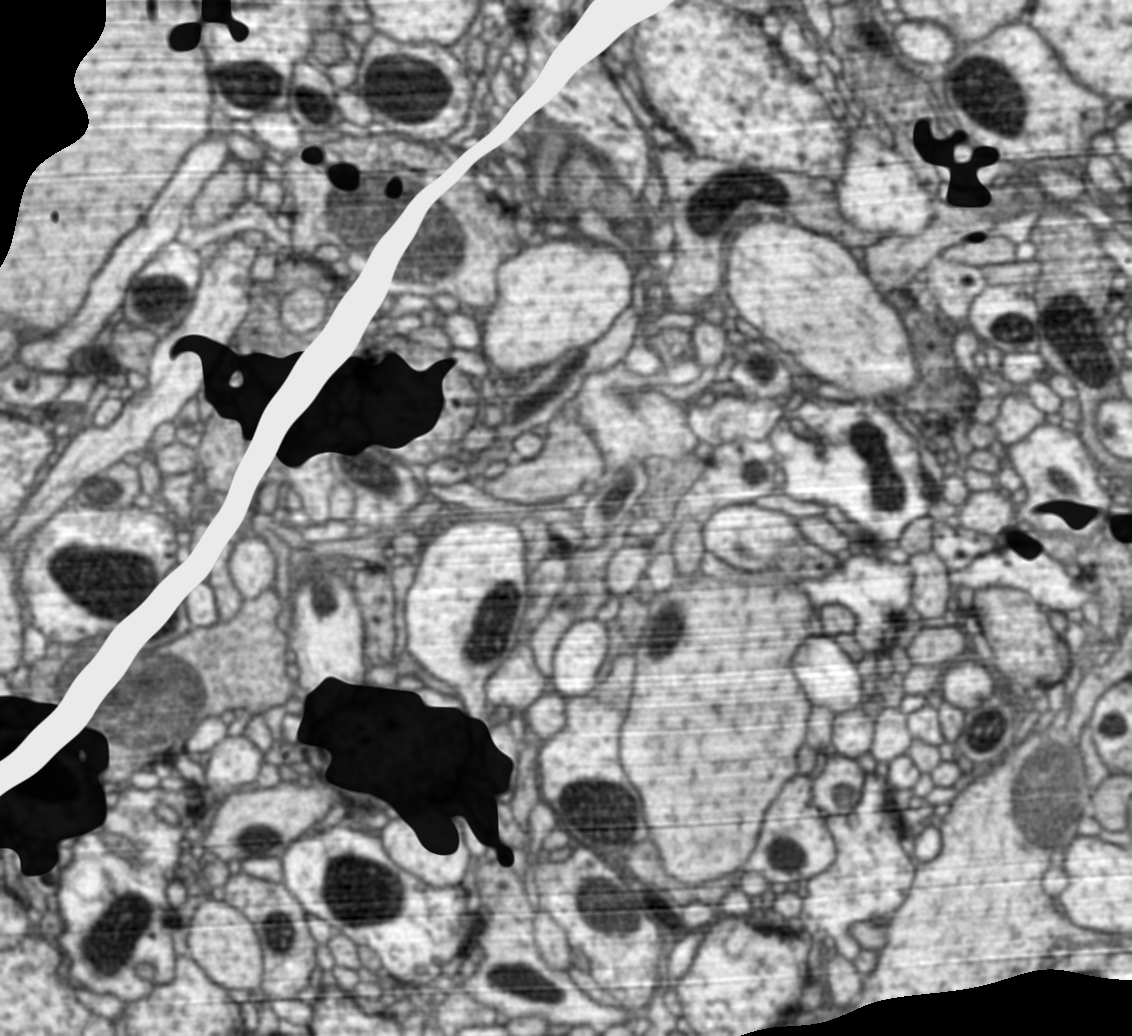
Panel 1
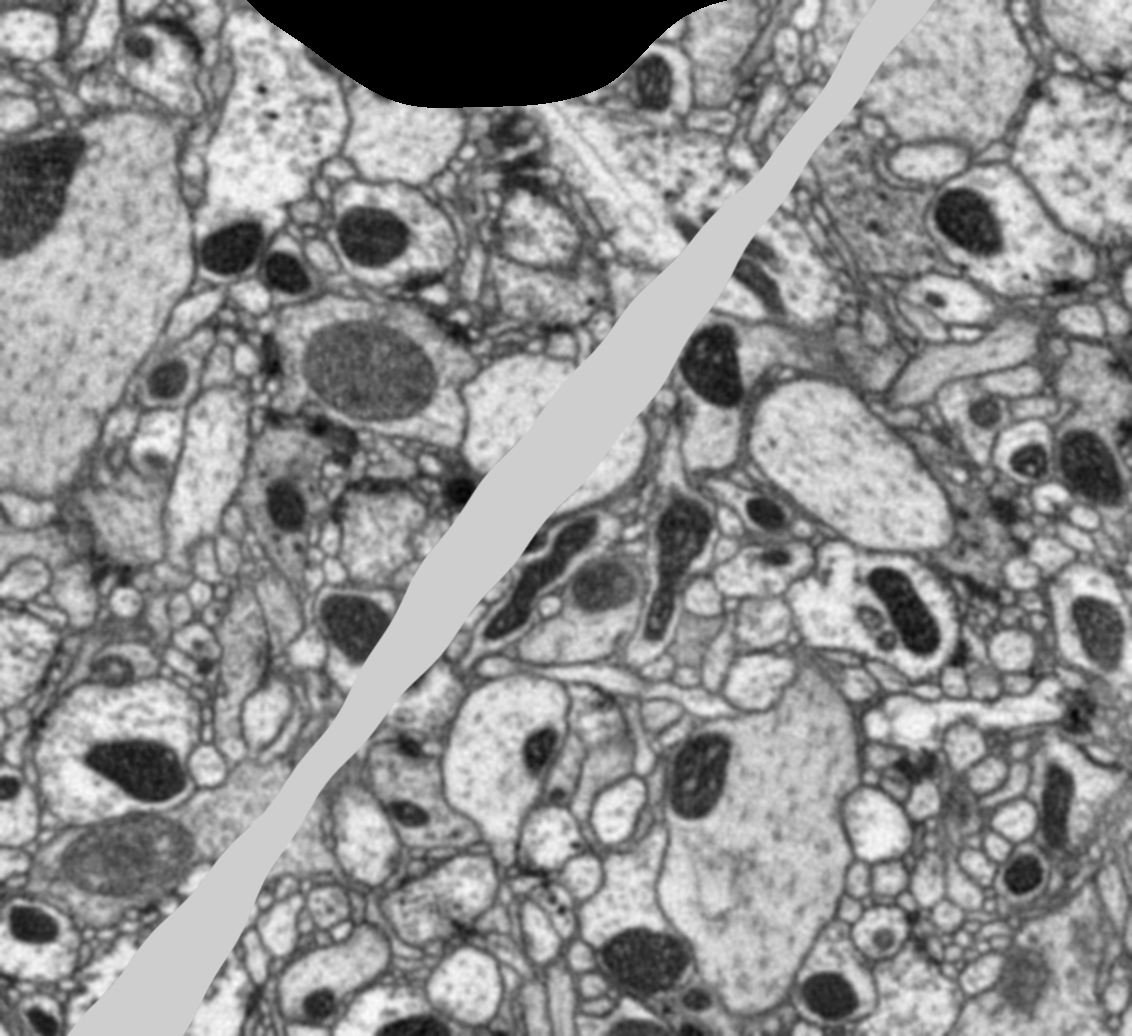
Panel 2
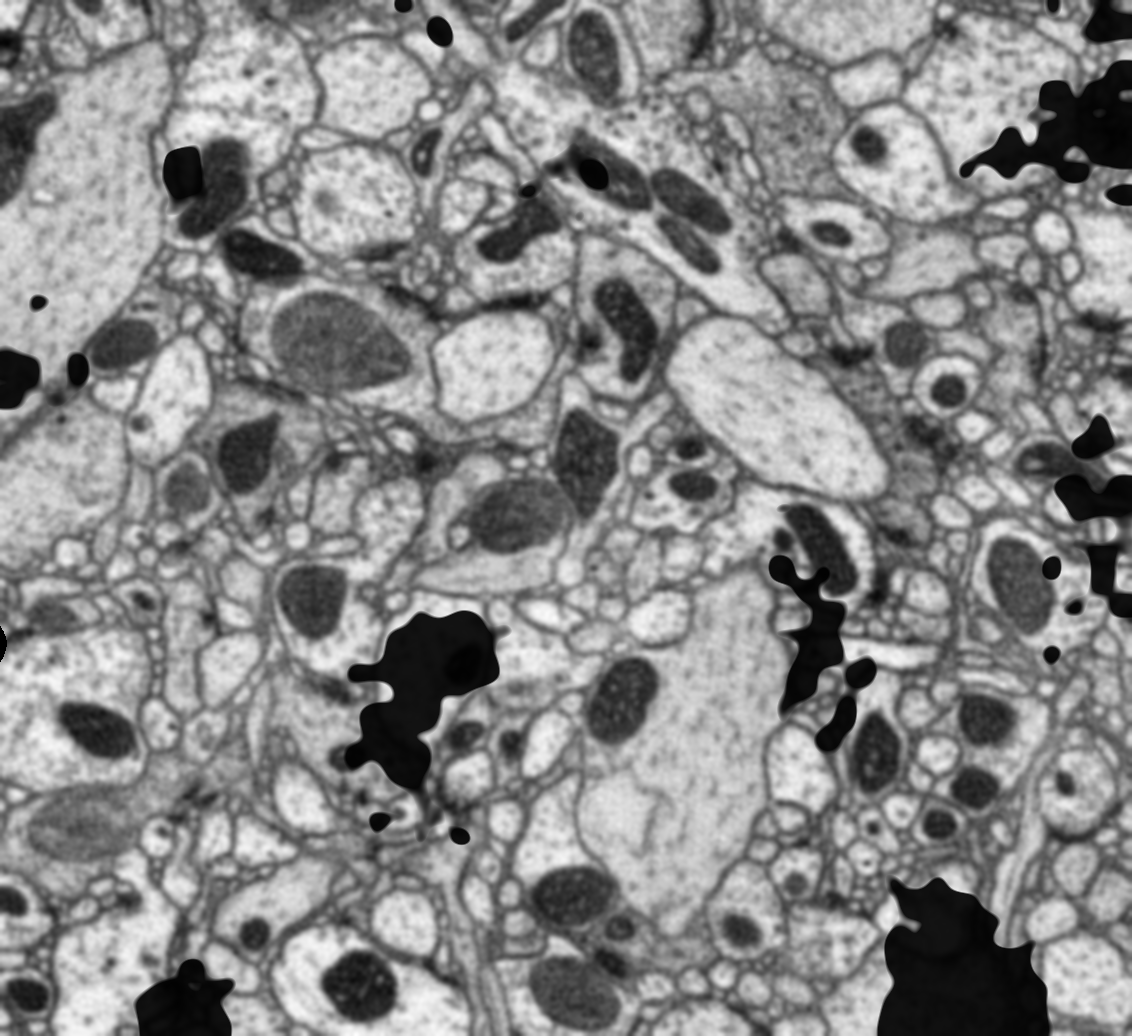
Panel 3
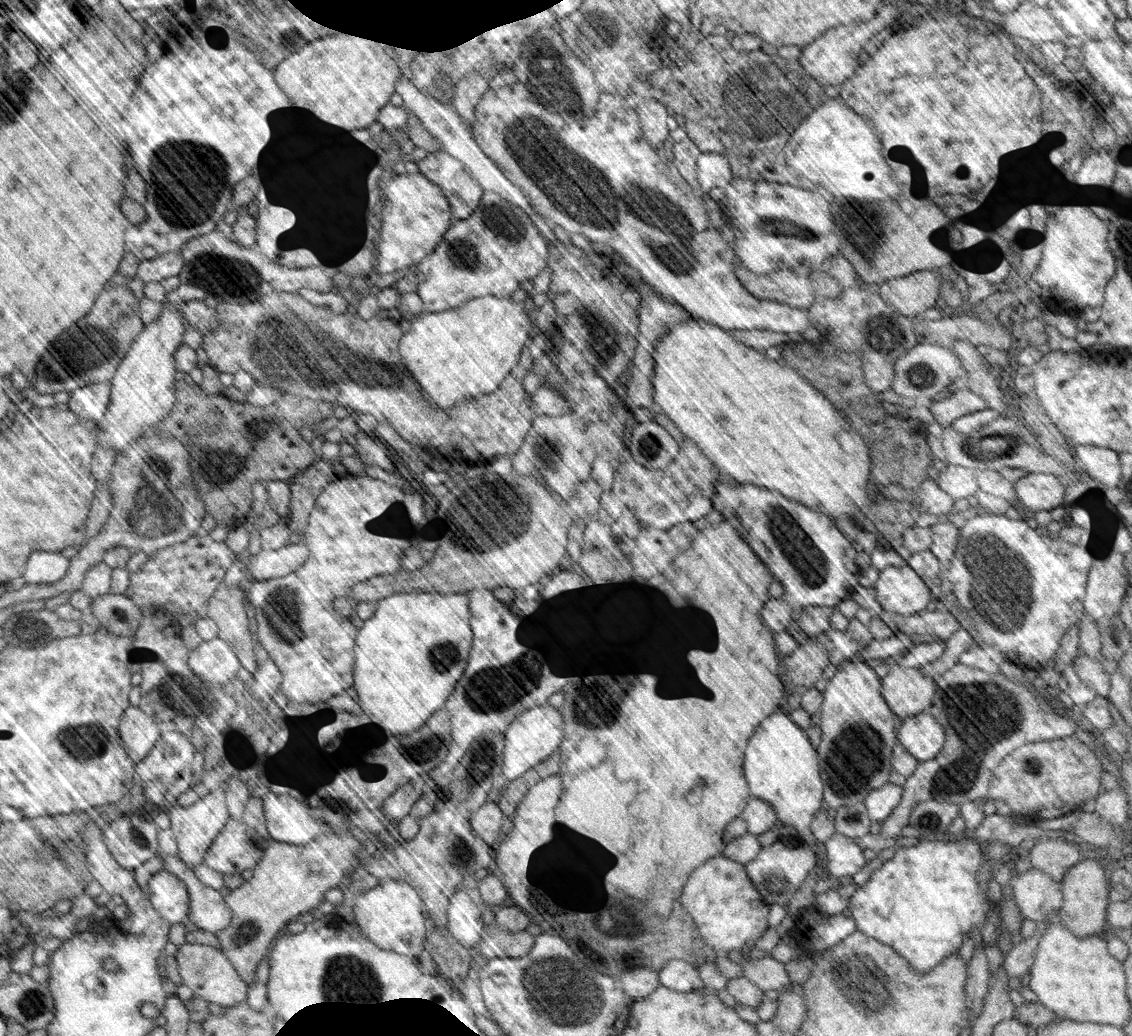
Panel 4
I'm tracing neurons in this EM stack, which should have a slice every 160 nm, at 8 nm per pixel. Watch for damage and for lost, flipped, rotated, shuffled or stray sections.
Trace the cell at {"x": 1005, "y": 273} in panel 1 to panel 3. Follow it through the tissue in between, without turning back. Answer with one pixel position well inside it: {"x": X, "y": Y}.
{"x": 958, "y": 340}

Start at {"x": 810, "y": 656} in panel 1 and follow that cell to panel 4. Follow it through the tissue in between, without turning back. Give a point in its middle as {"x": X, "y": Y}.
{"x": 781, "y": 768}

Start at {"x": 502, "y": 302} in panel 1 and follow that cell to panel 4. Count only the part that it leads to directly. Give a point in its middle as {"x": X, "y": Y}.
{"x": 470, "y": 350}

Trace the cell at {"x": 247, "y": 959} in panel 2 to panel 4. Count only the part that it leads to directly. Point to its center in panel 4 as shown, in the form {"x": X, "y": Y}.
{"x": 169, "y": 895}

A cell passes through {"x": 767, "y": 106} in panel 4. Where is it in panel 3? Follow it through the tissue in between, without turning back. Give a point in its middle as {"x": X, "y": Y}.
{"x": 794, "y": 121}

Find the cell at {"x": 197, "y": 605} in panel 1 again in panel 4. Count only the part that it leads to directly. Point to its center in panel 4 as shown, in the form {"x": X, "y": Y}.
{"x": 140, "y": 732}

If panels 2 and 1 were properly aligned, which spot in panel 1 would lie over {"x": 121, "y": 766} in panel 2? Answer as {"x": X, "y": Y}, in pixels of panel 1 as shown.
{"x": 101, "y": 585}

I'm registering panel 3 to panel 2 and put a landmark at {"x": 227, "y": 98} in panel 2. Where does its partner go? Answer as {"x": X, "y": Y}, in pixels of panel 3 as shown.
{"x": 188, "y": 66}

